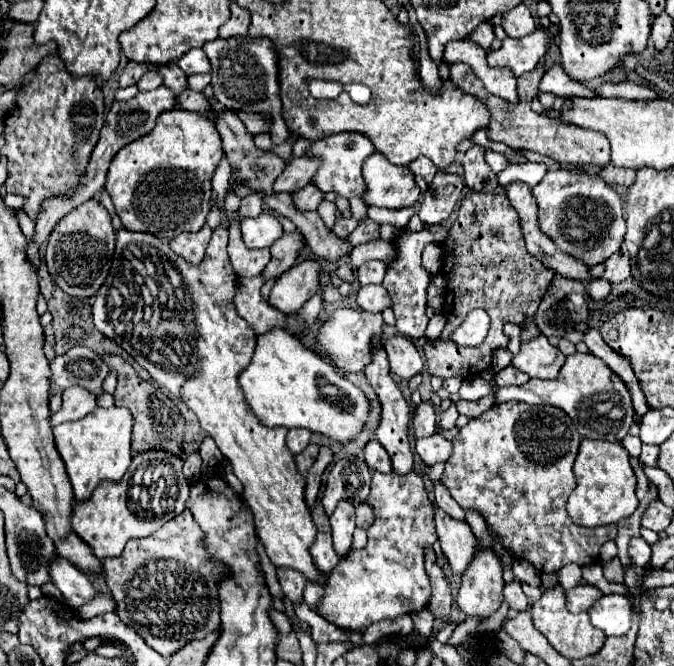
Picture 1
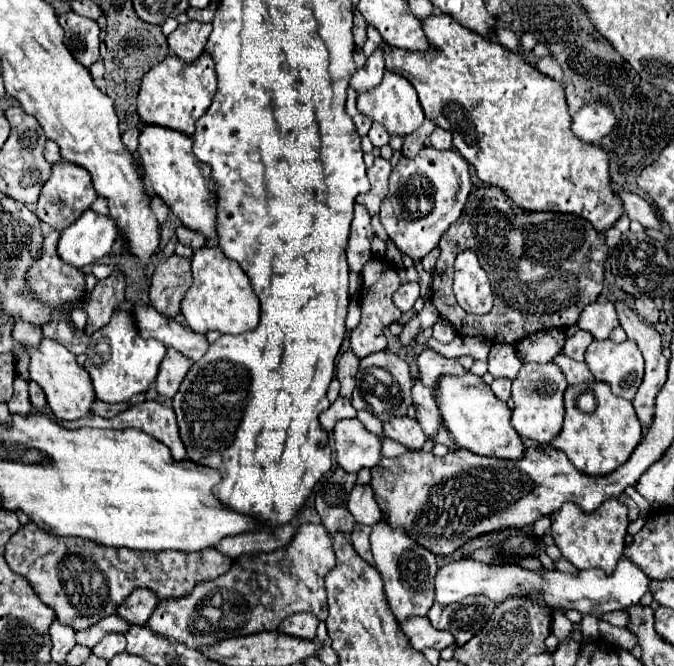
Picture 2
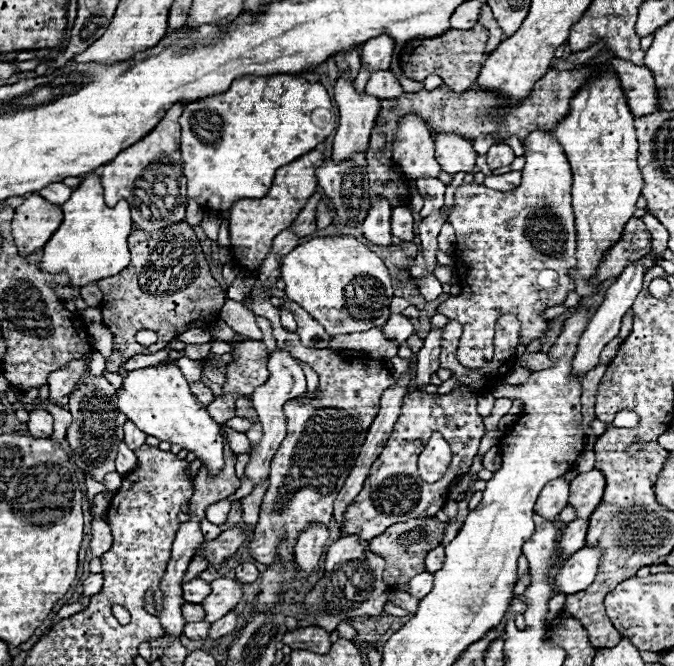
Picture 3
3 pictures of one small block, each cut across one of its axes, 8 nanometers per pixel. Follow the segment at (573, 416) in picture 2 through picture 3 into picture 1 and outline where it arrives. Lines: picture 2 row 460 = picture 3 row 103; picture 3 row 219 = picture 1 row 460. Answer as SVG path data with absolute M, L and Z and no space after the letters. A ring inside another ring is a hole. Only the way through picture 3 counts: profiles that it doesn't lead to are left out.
M582 440L576 462L574 462L574 474L576 474L576 488L572 490L568 498L568 514L570 518L580 526L602 526L602 524L616 524L624 518L628 518L636 506L636 474L630 464L630 454L620 442L604 442L604 440Z

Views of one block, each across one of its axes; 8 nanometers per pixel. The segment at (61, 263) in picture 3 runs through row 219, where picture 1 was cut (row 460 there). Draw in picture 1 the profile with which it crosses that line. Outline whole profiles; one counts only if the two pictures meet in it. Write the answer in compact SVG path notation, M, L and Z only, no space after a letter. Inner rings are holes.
M110 406L96 408L80 420L64 422L54 428L56 448L66 464L66 472L74 486L76 500L88 500L88 494L94 492L96 484L104 478L120 480L130 466L132 448L130 448L130 432L132 432L132 414L128 408Z

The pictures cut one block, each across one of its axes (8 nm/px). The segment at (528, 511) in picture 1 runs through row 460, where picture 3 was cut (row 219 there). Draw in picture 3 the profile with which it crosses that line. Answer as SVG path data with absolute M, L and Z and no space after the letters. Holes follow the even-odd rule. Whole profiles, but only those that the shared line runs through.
M534 130L524 140L526 166L522 170L522 184L514 190L500 192L486 186L464 184L454 192L454 210L448 216L448 222L454 226L458 242L454 256L462 262L456 264L456 274L462 286L462 294L448 298L438 306L438 314L444 314L448 320L456 320L464 326L464 334L458 344L458 360L466 368L482 368L494 356L492 338L495 334L496 320L504 314L516 314L520 320L520 344L528 346L532 340L544 338L550 330L542 312L552 306L560 306L568 292L574 290L568 270L576 264L576 228L572 214L572 170L562 152L562 146L552 140L552 132Z

